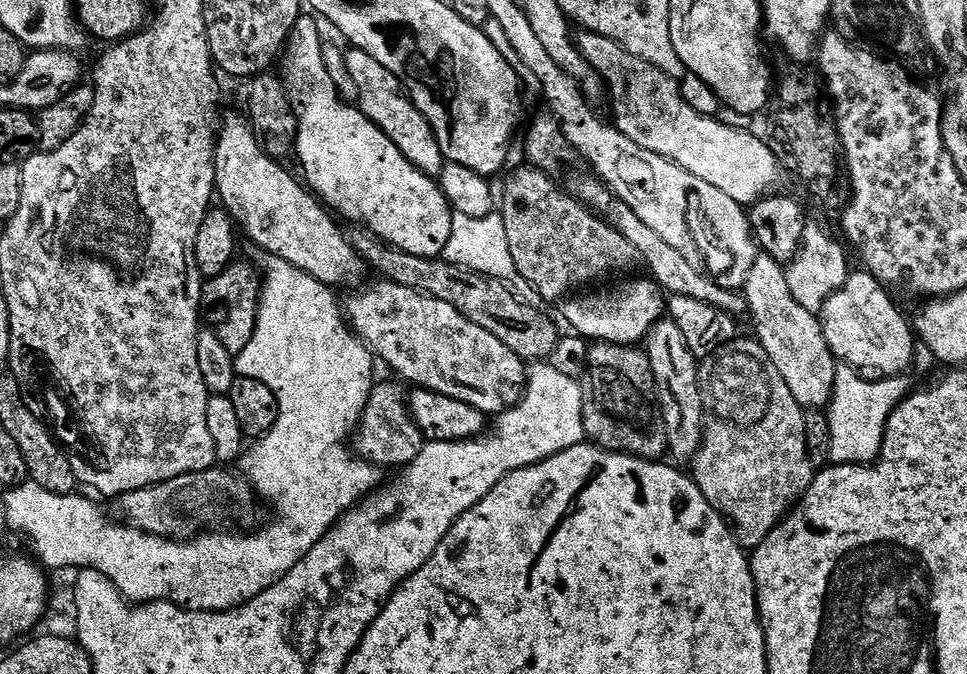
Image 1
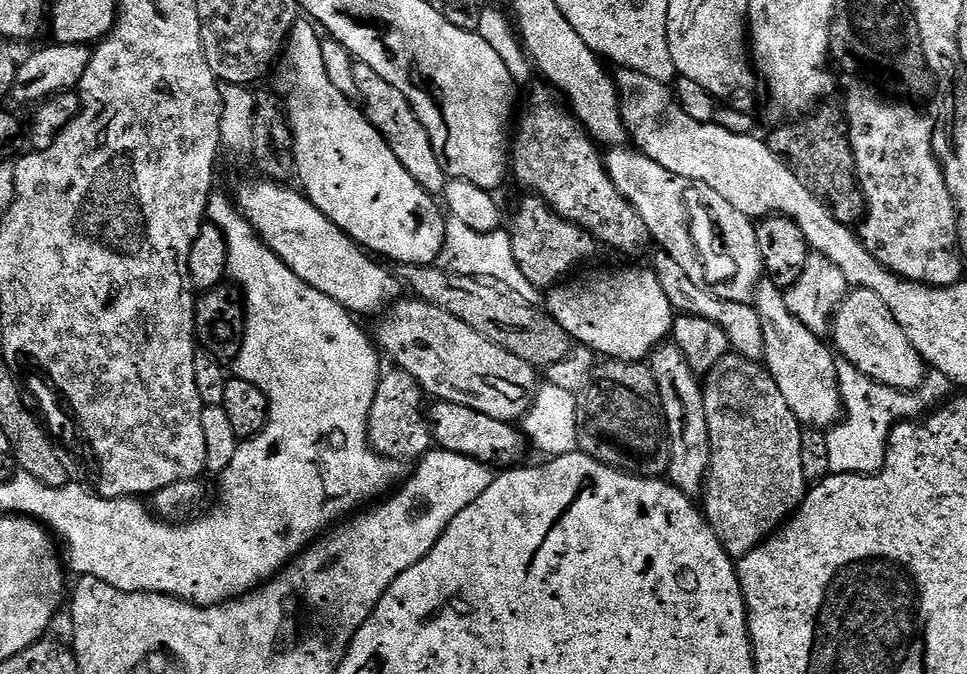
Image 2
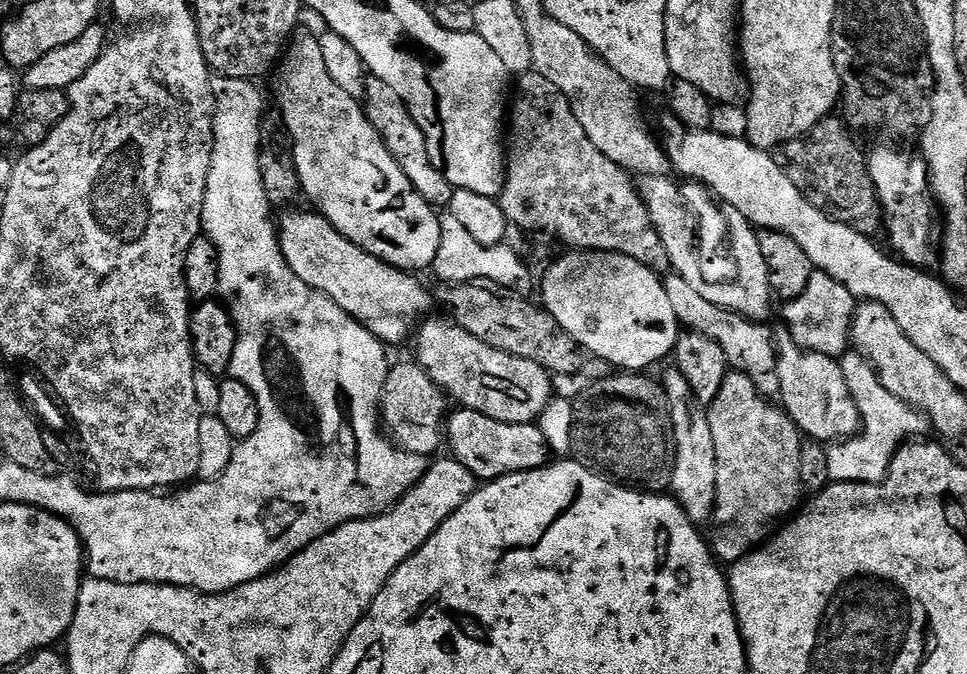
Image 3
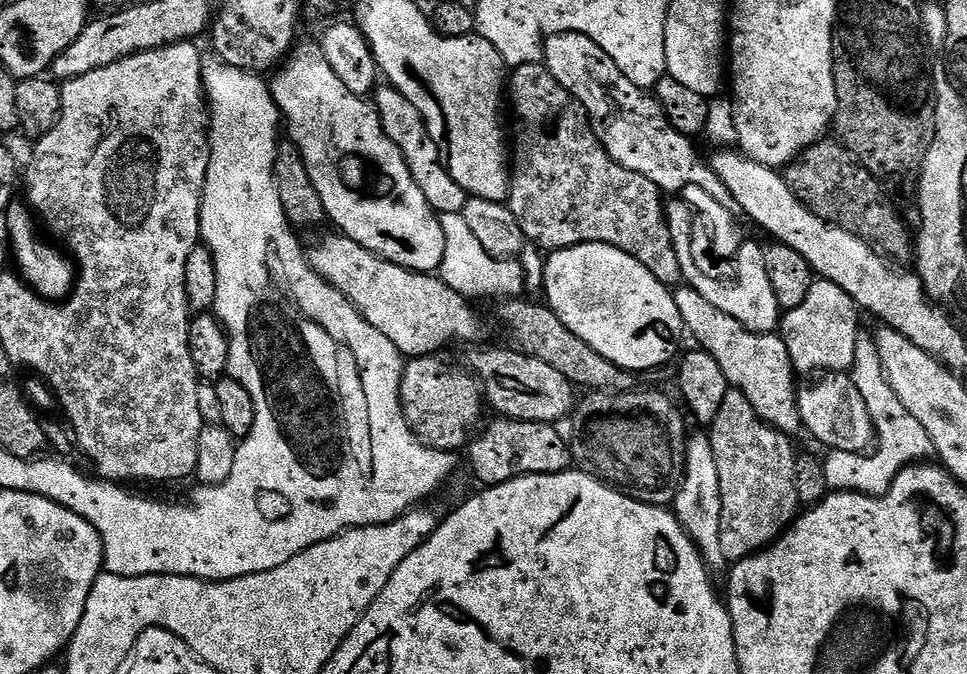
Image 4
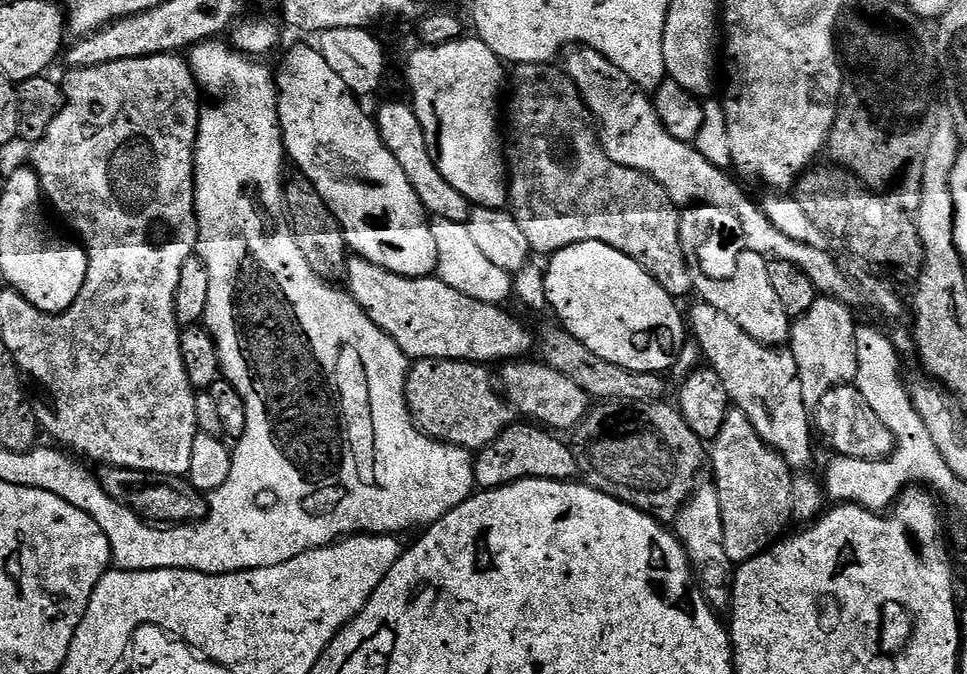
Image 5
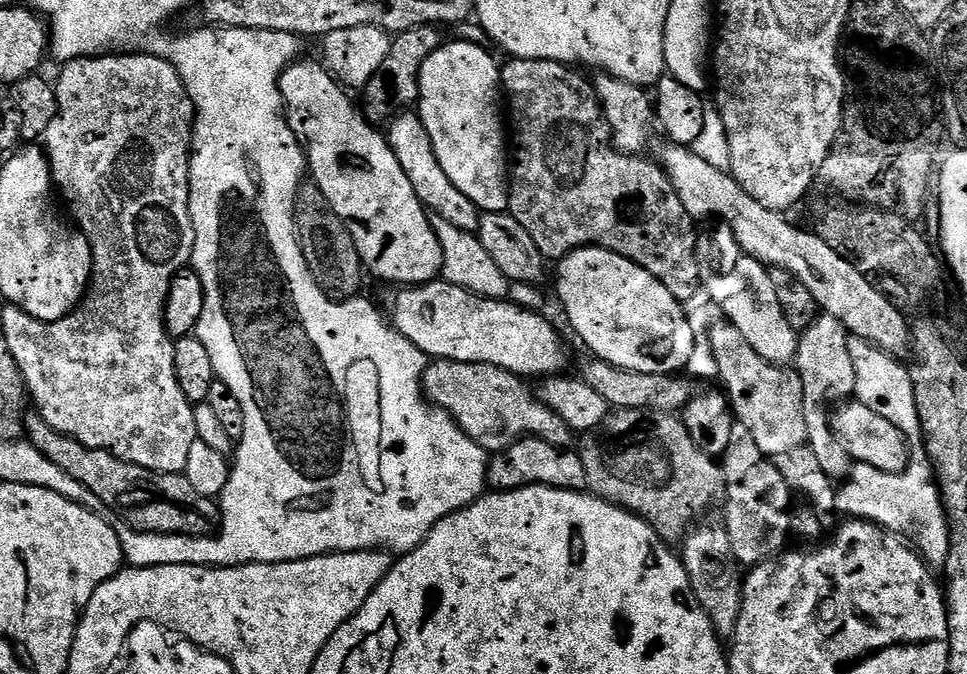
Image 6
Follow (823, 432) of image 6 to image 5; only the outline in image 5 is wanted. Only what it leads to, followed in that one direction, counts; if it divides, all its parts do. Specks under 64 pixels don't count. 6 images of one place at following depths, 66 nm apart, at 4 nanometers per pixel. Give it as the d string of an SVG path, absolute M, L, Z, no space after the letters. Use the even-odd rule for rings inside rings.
M820 296L814 302L814 306L806 310L806 314L791 321L787 343L794 354L794 362L798 362L802 394L809 406L819 404L821 398L832 388L838 388L842 384L855 385L858 374L858 320L852 317L852 312L848 308L851 307L843 300Z

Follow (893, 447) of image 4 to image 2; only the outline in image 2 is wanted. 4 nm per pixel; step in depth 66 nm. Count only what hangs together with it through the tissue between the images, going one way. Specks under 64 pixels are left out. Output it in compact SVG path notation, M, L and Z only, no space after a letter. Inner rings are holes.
M843 358L837 359L836 373L840 383L840 396L844 399L844 411L840 423L827 429L828 441L825 442L824 448L828 451L827 471L837 476L870 476L873 472L880 471L886 458L888 436L892 433L892 427L923 417L929 411L928 404L935 405L949 395L947 392L950 382L941 372L935 370L925 375L924 383L918 390L901 390L879 384Z

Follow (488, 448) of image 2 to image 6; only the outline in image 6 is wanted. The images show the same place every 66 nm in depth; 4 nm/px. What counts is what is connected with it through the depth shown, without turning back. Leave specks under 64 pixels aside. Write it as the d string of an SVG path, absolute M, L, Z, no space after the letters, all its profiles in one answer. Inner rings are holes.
M533 436L514 441L510 447L495 453L488 461L489 489L497 492L513 492L515 488L527 488L529 484L544 484L548 488L565 488L571 492L587 489L586 469L582 467L579 451L559 448L550 442L542 442Z

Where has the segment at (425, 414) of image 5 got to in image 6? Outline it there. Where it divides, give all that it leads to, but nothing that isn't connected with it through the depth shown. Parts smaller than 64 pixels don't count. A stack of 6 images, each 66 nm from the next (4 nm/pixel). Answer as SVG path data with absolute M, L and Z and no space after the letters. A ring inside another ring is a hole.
M433 359L424 370L422 391L435 407L448 412L456 425L489 454L498 453L525 436L568 448L574 440L573 433L533 389L532 392L528 389L528 384L527 379L498 366Z

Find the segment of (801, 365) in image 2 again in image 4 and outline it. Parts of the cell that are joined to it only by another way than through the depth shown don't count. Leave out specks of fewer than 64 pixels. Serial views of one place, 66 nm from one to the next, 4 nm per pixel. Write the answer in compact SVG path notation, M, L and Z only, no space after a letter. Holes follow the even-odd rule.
M829 372L821 375L820 380L813 388L801 387L798 392L800 401L800 423L820 444L825 444L825 449L834 452L863 452L869 451L868 443L877 439L876 427L872 424L870 410L866 410L866 401L862 394L858 394L858 386L854 386L848 372Z

